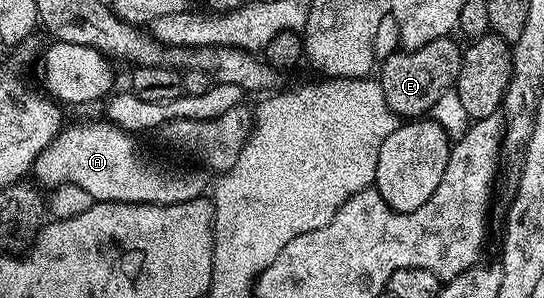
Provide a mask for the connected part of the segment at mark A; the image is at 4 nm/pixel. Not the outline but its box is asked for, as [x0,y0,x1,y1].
[31,120,211,205]

